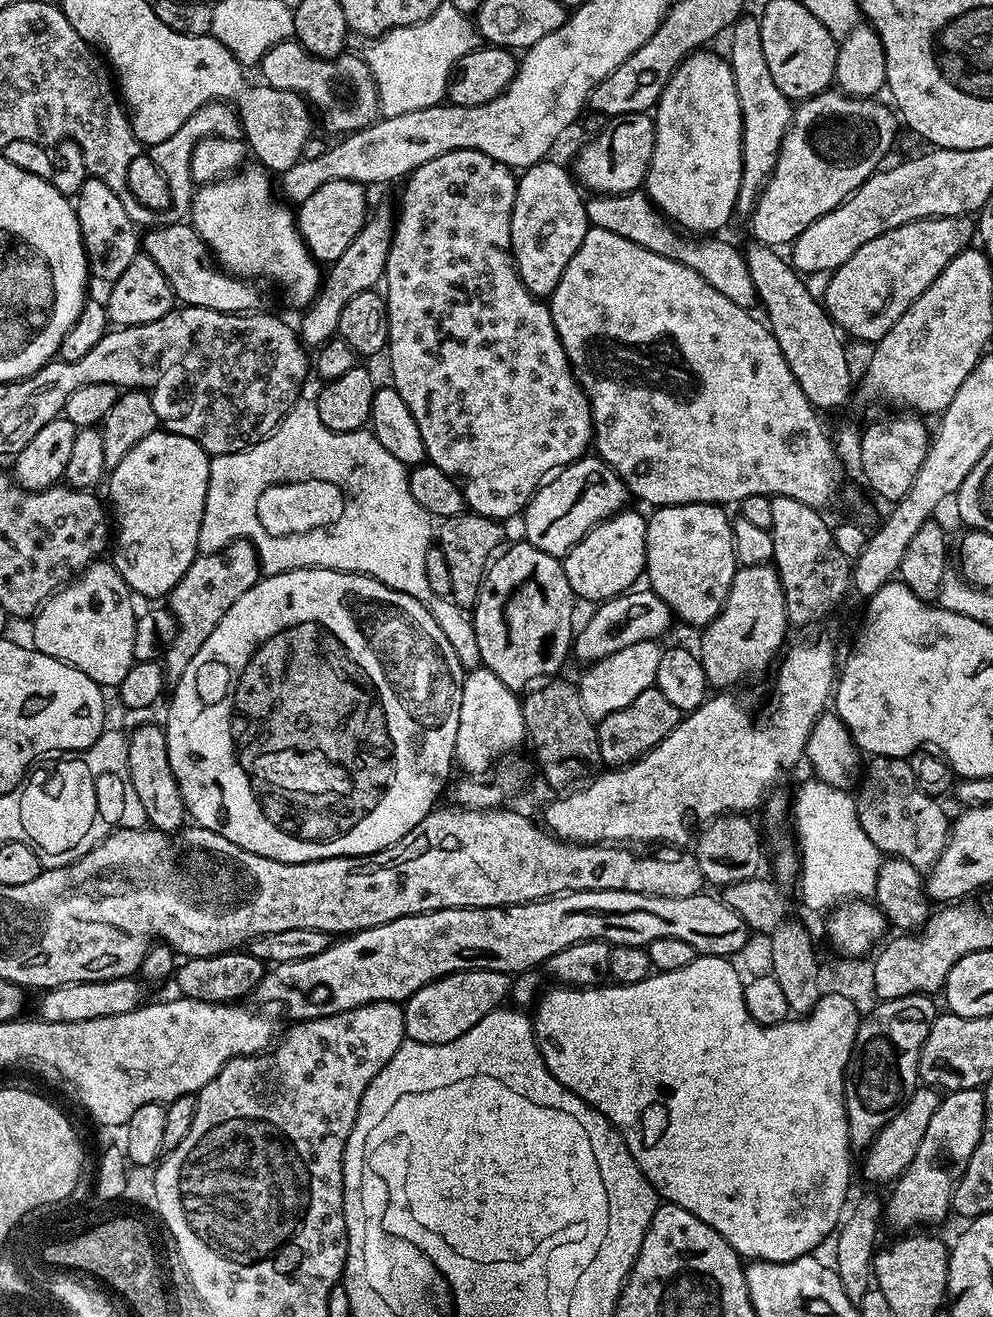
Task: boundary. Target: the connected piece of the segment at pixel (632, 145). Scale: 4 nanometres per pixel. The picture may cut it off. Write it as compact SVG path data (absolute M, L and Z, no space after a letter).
M637 114L617 119L604 128L584 148L576 160L574 176L589 193L617 196L623 192L635 192L645 183L648 167L654 154L656 126L653 117Z

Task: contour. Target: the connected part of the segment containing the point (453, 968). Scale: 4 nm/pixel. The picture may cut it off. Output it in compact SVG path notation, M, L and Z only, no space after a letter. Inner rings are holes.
M626 890L566 892L562 896L549 896L546 900L532 900L529 904L508 904L505 908L443 908L442 910L434 910L433 912L423 912L422 914L414 914L413 916L394 918L390 922L379 924L373 928L363 928L360 932L354 932L345 935L343 938L337 939L328 949L313 957L271 965L271 967L265 971L262 982L258 982L258 986L254 993L254 1000L257 1000L260 1004L265 1004L265 1006L260 1005L265 1009L284 1008L285 1014L290 1018L289 1021L299 1022L301 1020L313 1020L319 1016L338 1014L346 1010L354 1010L358 1006L369 1004L370 1002L405 1002L408 1001L420 987L424 987L428 983L454 972L480 970L502 971L509 974L527 972L535 969L537 967L535 964L540 964L543 960L544 963L551 961L554 954L558 954L564 948L574 946L583 940L604 940L606 943L613 946L638 946L639 948L643 948L658 938L682 938L682 942L690 942L690 946L694 946L694 950L701 957L732 958L735 952L740 952L747 946L748 936L750 937L748 923L738 914L734 914L734 910L730 910L730 906L726 906L723 899L716 897L715 900L714 897L707 896L707 894L691 896L690 898L662 898L661 896L651 896L650 894L634 894Z

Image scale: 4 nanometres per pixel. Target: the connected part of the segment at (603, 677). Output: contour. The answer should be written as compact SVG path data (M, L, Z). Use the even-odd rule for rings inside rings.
M656 640L638 642L634 646L626 646L618 650L618 654L610 654L602 658L584 676L582 683L582 707L590 718L599 721L606 718L606 714L614 714L614 710L622 710L622 706L630 706L642 690L653 687L658 674L658 662L660 661L661 645Z

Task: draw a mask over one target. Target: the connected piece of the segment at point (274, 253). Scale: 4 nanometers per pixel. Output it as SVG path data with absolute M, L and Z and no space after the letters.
M241 167L235 174L216 180L213 184L197 187L192 197L190 223L208 245L215 263L225 272L231 272L233 276L241 278L261 276L264 280L273 280L284 291L285 298L297 310L303 310L312 303L316 293L320 291L321 265L300 237L300 225L293 209L283 199L276 200L275 194L272 193L273 177L263 167L248 167Z

